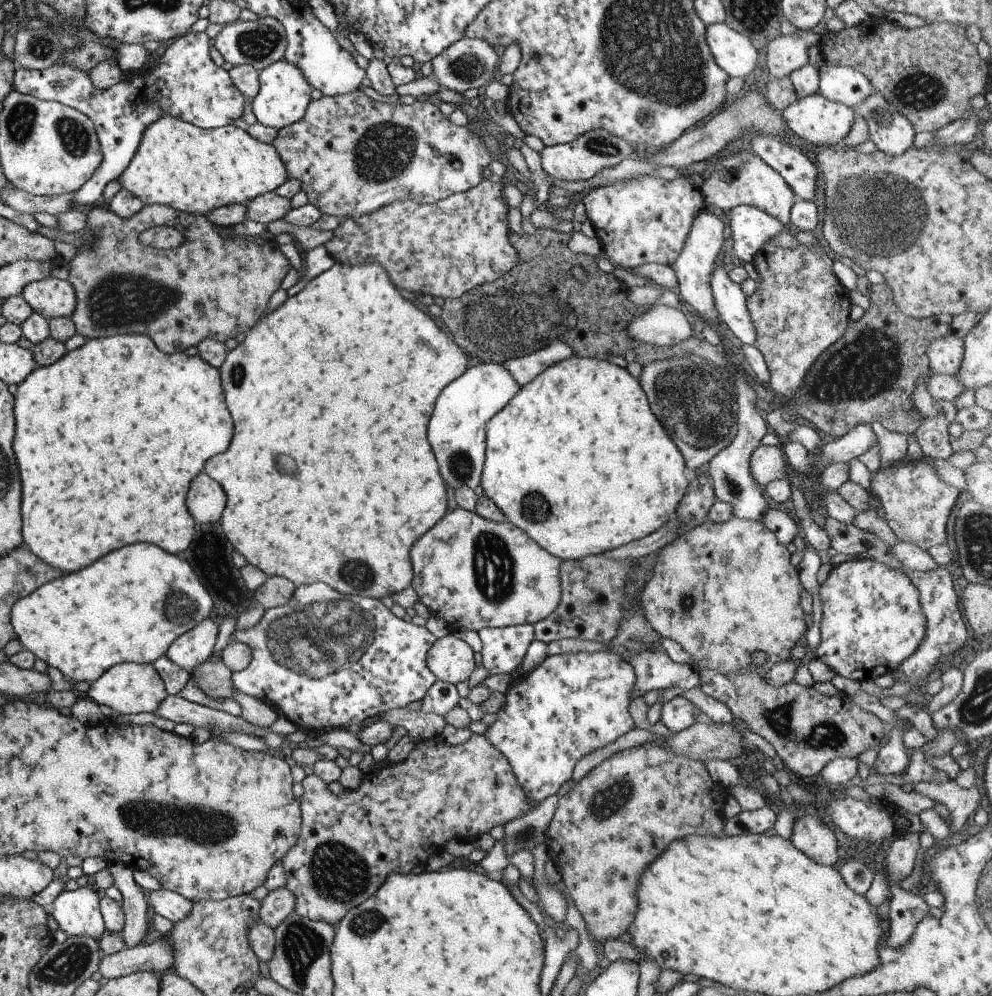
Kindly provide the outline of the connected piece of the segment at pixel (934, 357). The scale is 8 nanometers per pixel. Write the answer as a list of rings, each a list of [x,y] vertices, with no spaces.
[[[949,332],[934,338],[926,347],[929,370],[937,374],[956,375],[962,359],[962,339]]]

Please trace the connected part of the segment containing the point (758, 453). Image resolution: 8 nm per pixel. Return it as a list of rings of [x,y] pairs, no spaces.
[[[759,444],[749,455],[749,474],[763,488],[772,480],[785,478],[785,464],[781,447]]]

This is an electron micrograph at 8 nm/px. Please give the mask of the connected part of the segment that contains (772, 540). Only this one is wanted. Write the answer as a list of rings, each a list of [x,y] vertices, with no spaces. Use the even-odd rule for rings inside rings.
[[[733,517],[725,522],[714,523],[705,518],[697,526],[691,530],[681,533],[677,538],[663,546],[654,554],[654,562],[651,568],[651,574],[643,584],[643,590],[640,594],[640,606],[642,607],[642,615],[648,626],[653,629],[660,637],[670,638],[675,641],[687,654],[695,668],[709,668],[720,673],[739,673],[742,669],[747,669],[751,660],[749,656],[753,652],[763,652],[766,654],[766,661],[762,665],[754,666],[754,671],[760,675],[764,675],[774,664],[781,661],[789,660],[789,651],[791,648],[802,642],[804,632],[807,629],[803,622],[803,611],[799,607],[799,591],[802,586],[798,580],[798,569],[791,564],[791,555],[787,551],[785,545],[779,544],[775,534],[761,521],[752,521],[749,519],[740,519]]]

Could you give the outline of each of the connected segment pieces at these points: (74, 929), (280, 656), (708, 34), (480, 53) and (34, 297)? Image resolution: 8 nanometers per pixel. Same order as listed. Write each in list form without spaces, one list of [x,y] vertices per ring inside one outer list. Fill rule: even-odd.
[[[87,887],[61,891],[51,902],[51,918],[67,937],[89,937],[97,941],[105,930],[98,900],[96,891]]]
[[[310,584],[299,585],[294,590],[292,597],[287,604],[280,607],[266,609],[259,623],[254,628],[235,631],[232,634],[231,641],[239,641],[246,644],[252,652],[251,660],[247,668],[239,672],[231,673],[232,686],[239,692],[247,696],[255,696],[262,700],[267,706],[273,706],[278,710],[278,715],[284,716],[290,720],[297,729],[312,730],[323,733],[329,728],[337,728],[343,724],[356,724],[362,726],[371,720],[375,714],[380,715],[382,712],[398,709],[407,706],[409,702],[421,700],[427,689],[436,681],[435,675],[427,668],[426,654],[431,645],[437,639],[429,633],[425,627],[416,626],[412,623],[404,622],[402,619],[395,617],[379,599],[372,599],[359,595],[345,595],[331,590],[327,584]]]
[[[724,22],[707,25],[704,39],[715,64],[729,77],[744,78],[755,70],[757,52],[751,41],[731,30]]]
[[[461,37],[448,46],[440,55],[432,58],[432,75],[443,89],[461,93],[468,88],[481,90],[497,77],[498,57],[493,47],[483,39]]]
[[[48,276],[23,287],[21,296],[44,319],[70,317],[76,305],[74,290],[67,280]]]

